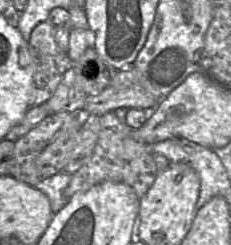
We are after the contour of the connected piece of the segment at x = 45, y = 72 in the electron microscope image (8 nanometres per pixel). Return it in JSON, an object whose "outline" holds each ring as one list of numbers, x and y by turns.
{"outline":[[48,21,39,23,28,41,34,63,32,107,47,102,53,96,65,72,73,66,68,54,56,44,53,27]]}

